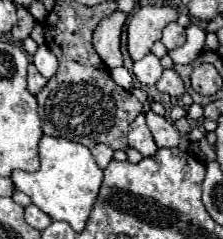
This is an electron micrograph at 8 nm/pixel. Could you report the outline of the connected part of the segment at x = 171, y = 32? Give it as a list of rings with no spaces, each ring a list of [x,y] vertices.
[[[169,23],[165,29],[163,29],[163,37],[161,37],[161,43],[167,47],[167,49],[177,49],[185,43],[185,27],[181,27],[179,23]]]

